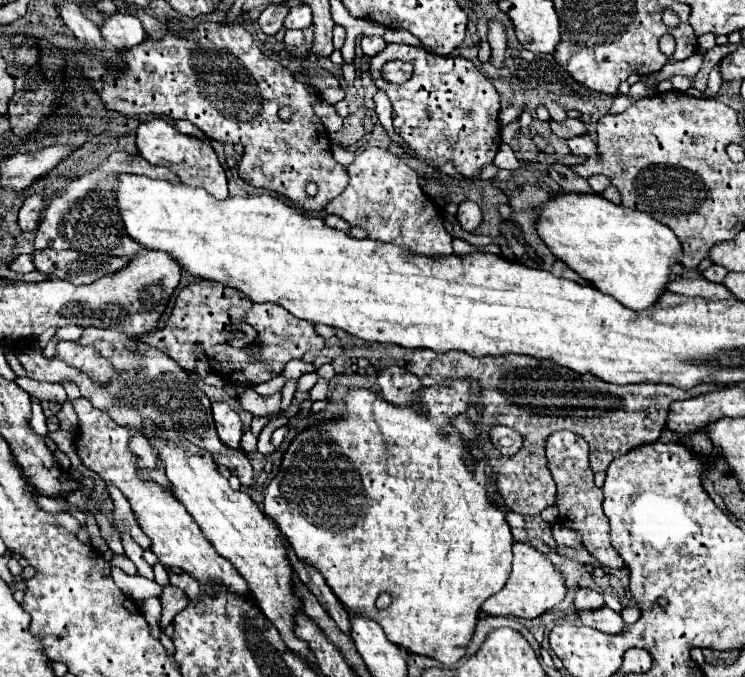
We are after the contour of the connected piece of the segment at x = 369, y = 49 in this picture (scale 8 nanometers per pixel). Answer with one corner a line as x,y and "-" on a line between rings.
364,37
364,41
362,41
362,51
364,51
366,55
376,55
376,53
380,53
386,45
388,45
388,43
386,43
382,37

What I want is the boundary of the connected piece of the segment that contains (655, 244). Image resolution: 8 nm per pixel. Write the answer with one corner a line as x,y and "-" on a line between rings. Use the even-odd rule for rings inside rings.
562,193
556,199
544,203
538,213
540,213
538,235
544,239
550,251
558,259
562,259
570,269
574,269
580,277
590,281
596,289
612,295
618,303
626,305
632,311
646,311
648,307
652,307
662,297
662,293
666,291
668,283
674,277
672,267
678,265
682,245
674,235
674,231
654,221
646,213
614,205
602,195
578,195
578,193

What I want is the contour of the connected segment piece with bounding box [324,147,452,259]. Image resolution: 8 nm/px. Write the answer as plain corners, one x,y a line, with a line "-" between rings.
366,147
346,165
346,173
350,177
346,191
324,207
326,213
342,217
350,227
364,229
368,239
406,247
416,255
432,259
452,255
452,237
444,227
442,209
420,189
418,173
398,155
380,147

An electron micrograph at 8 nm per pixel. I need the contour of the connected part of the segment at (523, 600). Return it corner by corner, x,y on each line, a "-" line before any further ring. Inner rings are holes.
514,543
514,561
510,577
496,595
484,601
482,609
488,615
514,615
514,617
532,619
556,607
566,597
566,591
568,587
564,575
556,569
556,565
548,559
548,555
538,551
530,543

